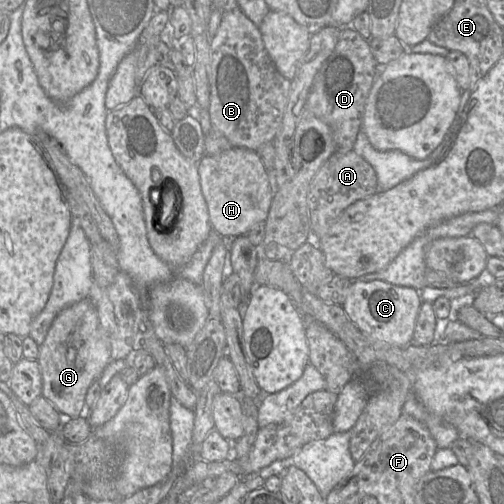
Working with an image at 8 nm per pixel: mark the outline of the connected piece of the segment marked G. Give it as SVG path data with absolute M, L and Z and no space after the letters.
M86 297L59 312L39 346L38 363L42 373L42 395L65 419L78 416L87 418L87 390L110 360L112 359L109 336L100 324L94 304Z

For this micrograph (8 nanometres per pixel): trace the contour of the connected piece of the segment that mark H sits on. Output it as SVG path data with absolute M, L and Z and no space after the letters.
M231 148L216 155L204 155L198 162L198 173L211 226L222 237L246 235L253 225L265 222L274 194L257 151Z

